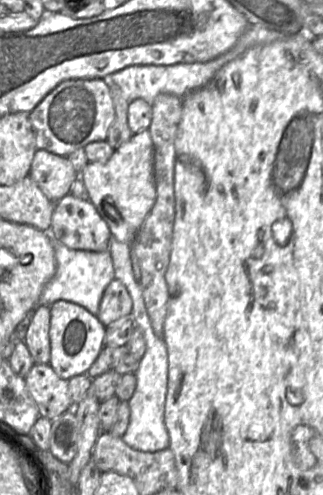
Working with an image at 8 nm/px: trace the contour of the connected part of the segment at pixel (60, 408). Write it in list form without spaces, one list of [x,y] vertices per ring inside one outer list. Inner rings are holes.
[[[34,364],[25,377],[25,383],[39,416],[53,420],[73,411],[68,381],[60,378],[49,364]]]

